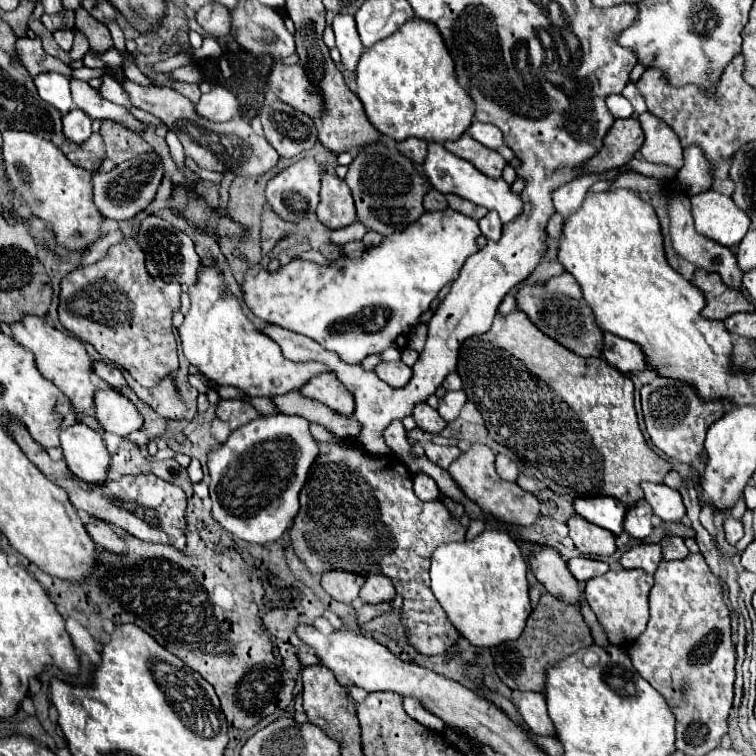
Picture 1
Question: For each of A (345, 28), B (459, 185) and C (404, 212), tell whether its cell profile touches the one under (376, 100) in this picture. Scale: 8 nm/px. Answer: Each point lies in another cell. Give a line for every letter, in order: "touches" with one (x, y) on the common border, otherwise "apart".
A: touches (358, 59)
B: touches (435, 142)
C: touches (389, 137)

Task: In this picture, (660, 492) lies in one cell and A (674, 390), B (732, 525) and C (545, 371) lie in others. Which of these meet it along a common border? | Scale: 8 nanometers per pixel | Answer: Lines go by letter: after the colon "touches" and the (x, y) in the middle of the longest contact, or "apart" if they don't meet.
A: apart
B: apart
C: touches (650, 482)

